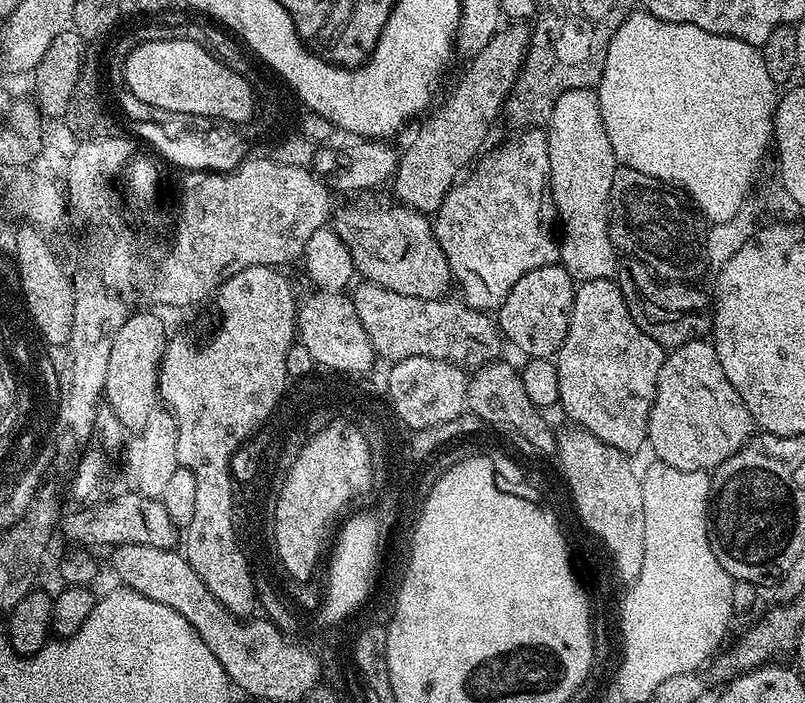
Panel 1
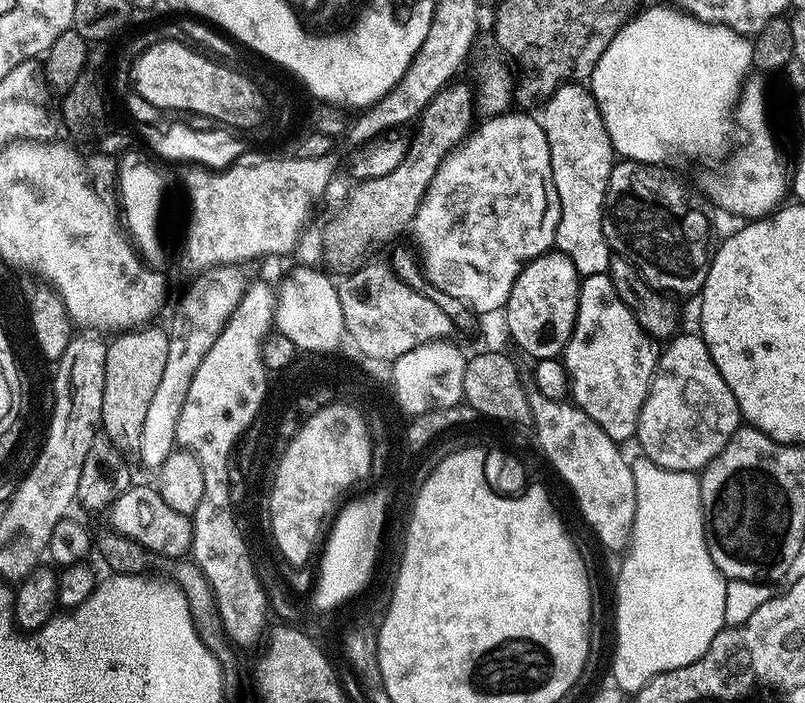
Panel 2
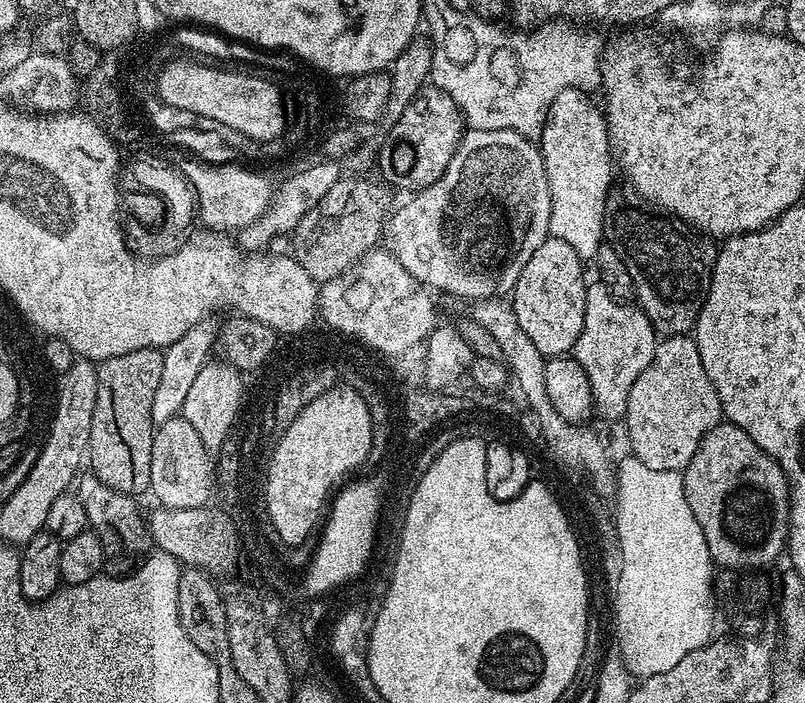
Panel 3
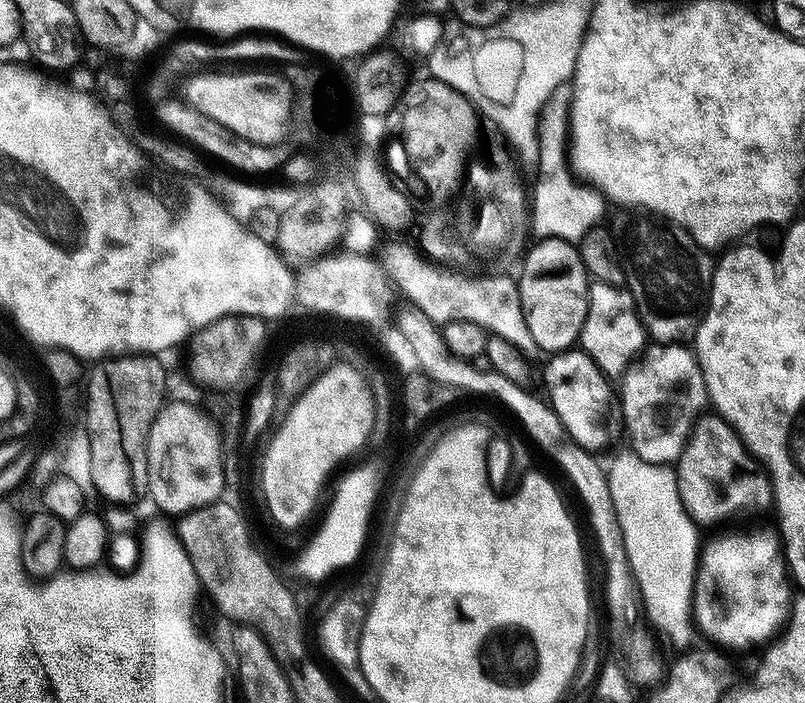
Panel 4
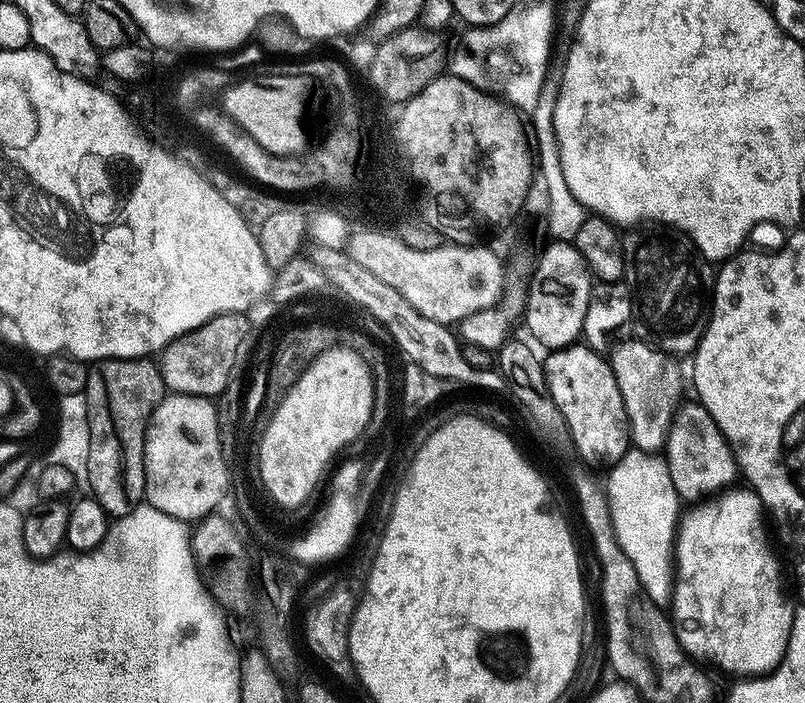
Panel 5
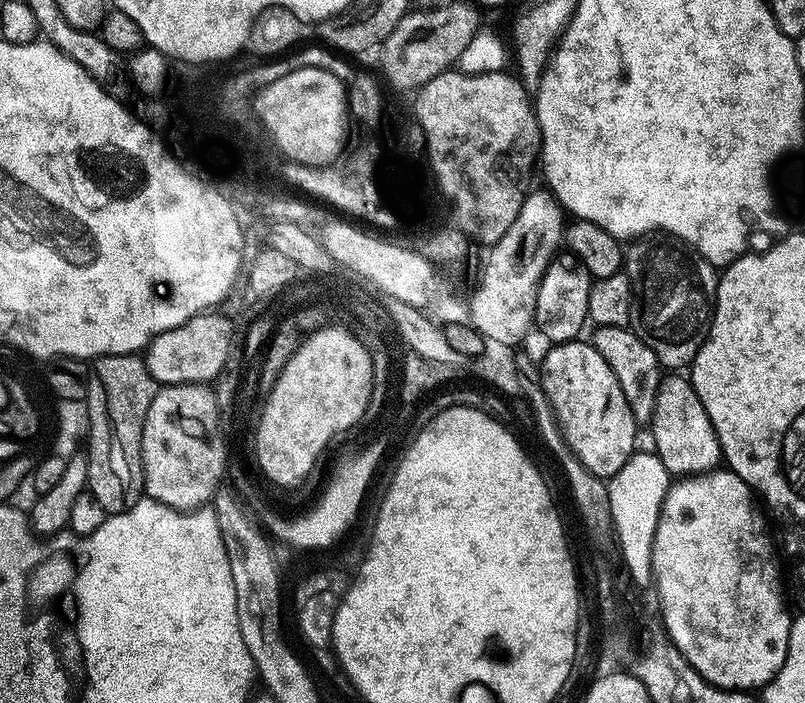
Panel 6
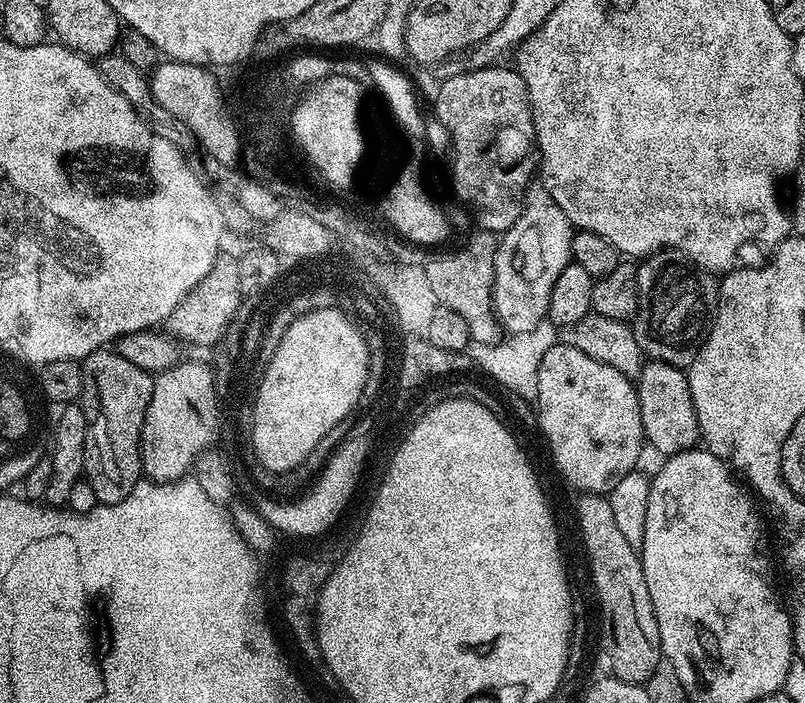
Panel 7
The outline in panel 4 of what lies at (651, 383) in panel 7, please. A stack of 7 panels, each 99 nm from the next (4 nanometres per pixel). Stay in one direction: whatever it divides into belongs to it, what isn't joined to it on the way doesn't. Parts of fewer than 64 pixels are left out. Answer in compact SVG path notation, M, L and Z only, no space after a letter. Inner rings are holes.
M701 415L693 424L674 471L682 506L697 525L716 524L743 508L764 508L772 504L767 475L749 455L740 436L718 415Z

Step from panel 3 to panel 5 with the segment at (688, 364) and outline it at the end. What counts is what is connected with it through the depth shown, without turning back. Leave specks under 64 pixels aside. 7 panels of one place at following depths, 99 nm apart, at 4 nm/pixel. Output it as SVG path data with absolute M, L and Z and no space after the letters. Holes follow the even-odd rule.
M647 339L644 340L624 340L616 349L613 347L610 363L622 402L626 406L624 418L631 443L643 452L659 453L663 449L664 439L668 437L672 415L682 398L680 372L676 369L677 361L669 353L660 351Z

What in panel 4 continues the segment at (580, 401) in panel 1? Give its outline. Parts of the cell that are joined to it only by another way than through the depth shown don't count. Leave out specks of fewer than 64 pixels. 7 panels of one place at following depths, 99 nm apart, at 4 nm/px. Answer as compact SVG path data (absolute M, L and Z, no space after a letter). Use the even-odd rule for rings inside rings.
M593 283L588 290L586 322L580 331L579 347L609 378L624 375L629 364L645 351L644 323L636 312L636 299L619 284ZM644 348L644 349L643 349Z

